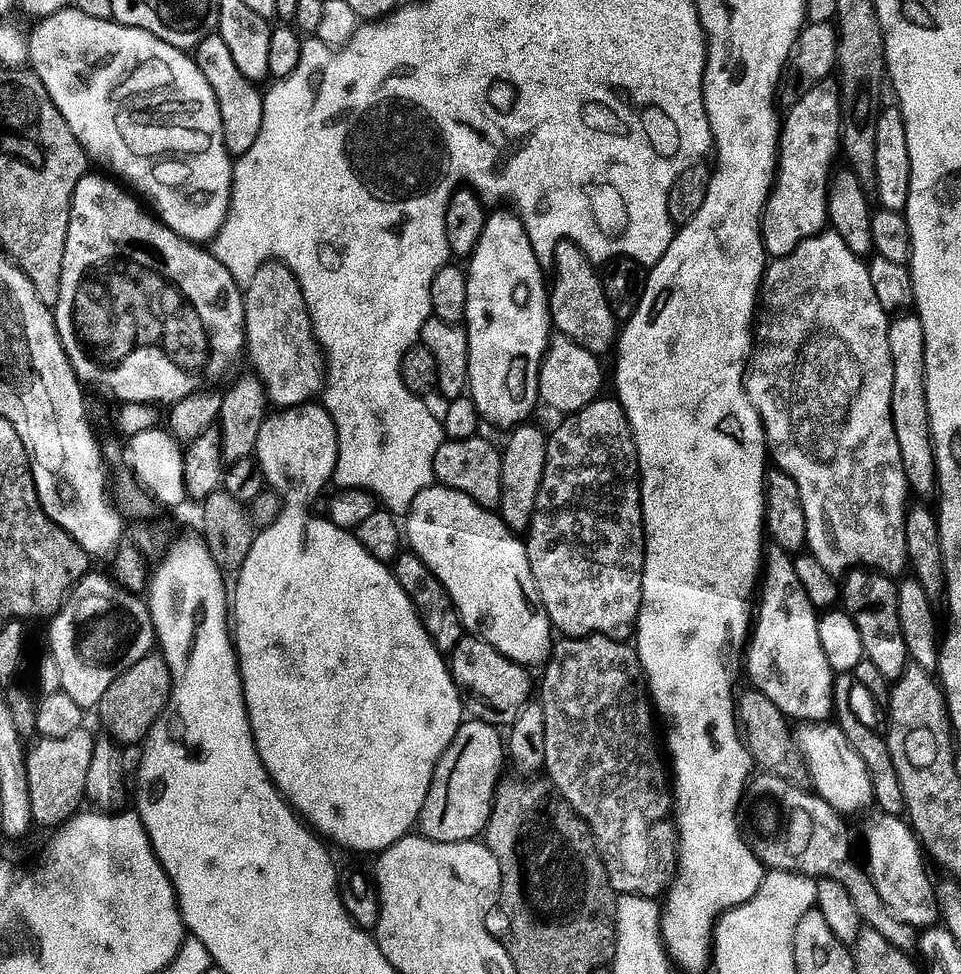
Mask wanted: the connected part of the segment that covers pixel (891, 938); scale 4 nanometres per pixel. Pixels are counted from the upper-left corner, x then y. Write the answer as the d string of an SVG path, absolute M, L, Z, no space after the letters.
M760 774L751 781L750 796L762 803L756 808L756 840L754 847L764 862L765 869L774 872L796 872L799 876L810 876L813 878L827 878L830 880L840 880L846 890L850 890L850 898L854 898L854 906L858 906L858 914L861 921L867 927L878 930L886 942L898 946L904 952L911 953L918 944L917 929L900 922L894 918L894 914L887 908L886 902L882 900L878 890L875 889L874 882L863 867L860 868L852 861L852 836L848 833L849 821L841 816L839 812L826 803L815 791L808 792L799 783L791 780L783 780L780 776L771 774Z

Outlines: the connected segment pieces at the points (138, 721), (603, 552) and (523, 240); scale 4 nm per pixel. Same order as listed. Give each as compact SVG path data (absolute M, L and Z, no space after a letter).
M153 654L142 658L126 674L122 674L106 690L102 702L98 705L100 720L108 727L107 735L112 737L117 744L127 746L127 744L143 745L148 738L148 732L158 722L158 718L164 713L164 708L168 701L172 699L172 672L168 669L168 664L164 661L163 655Z
M598 398L590 406L565 415L561 419L564 421L550 432L544 477L526 543L542 606L561 637L605 636L628 642L640 621L642 582L646 575L646 509L640 501L640 459L636 457L632 427L619 400L604 399Z
M515 211L496 212L487 217L481 238L470 253L472 265L467 265L468 301L466 302L466 331L470 346L468 383L470 398L481 417L500 428L515 429L525 423L540 400L540 366L548 352L554 332L552 311L548 309L549 285L544 284L545 269L541 267L531 244L531 238Z

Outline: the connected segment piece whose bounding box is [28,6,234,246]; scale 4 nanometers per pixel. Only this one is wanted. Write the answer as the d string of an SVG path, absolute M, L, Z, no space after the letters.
M75 6L62 9L53 16L41 19L37 23L36 29L28 36L28 59L31 71L36 73L37 78L46 86L46 94L58 106L62 118L66 118L66 126L74 130L74 138L83 146L88 154L89 161L101 164L117 181L123 182L137 197L142 198L143 203L154 213L157 220L164 224L174 234L186 238L192 244L201 246L215 241L220 228L224 225L224 219L228 216L228 207L232 203L232 169L234 158L229 155L228 147L224 142L224 127L222 126L222 116L218 110L218 100L214 98L214 90L210 90L210 82L206 82L206 76L202 70L198 70L195 59L189 53L178 50L162 38L154 38L141 28L123 28L121 24L113 22L111 19L99 20L90 18Z

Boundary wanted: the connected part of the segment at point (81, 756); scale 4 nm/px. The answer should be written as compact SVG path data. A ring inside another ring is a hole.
M87 727L79 728L67 738L37 739L27 749L30 805L37 825L63 827L81 809L86 798L88 773L96 736Z

